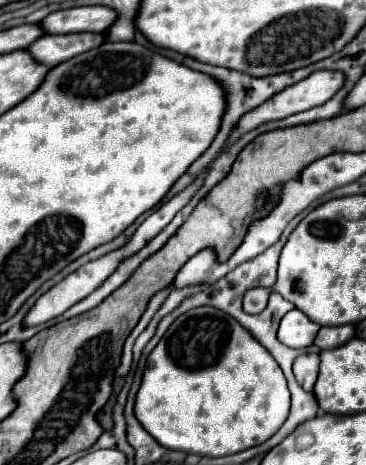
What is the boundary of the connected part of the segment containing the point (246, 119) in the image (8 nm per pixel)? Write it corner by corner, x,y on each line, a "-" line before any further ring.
331,70
313,72
313,74
307,76
305,80
299,80
299,82
295,82
293,86
287,86
285,90
281,90
279,94
275,94
273,98
269,98
267,102
263,102
259,108
247,112
247,114
241,118
235,134
239,134
243,128
245,128
245,132
249,132
249,130
253,130
253,128
257,128
257,126
261,126
261,124
265,124
265,122
287,118
287,114
297,114
297,112
303,112
303,110
321,106
323,102
327,102
327,100
343,86
343,80
345,80
345,76
343,76
341,72
331,72

